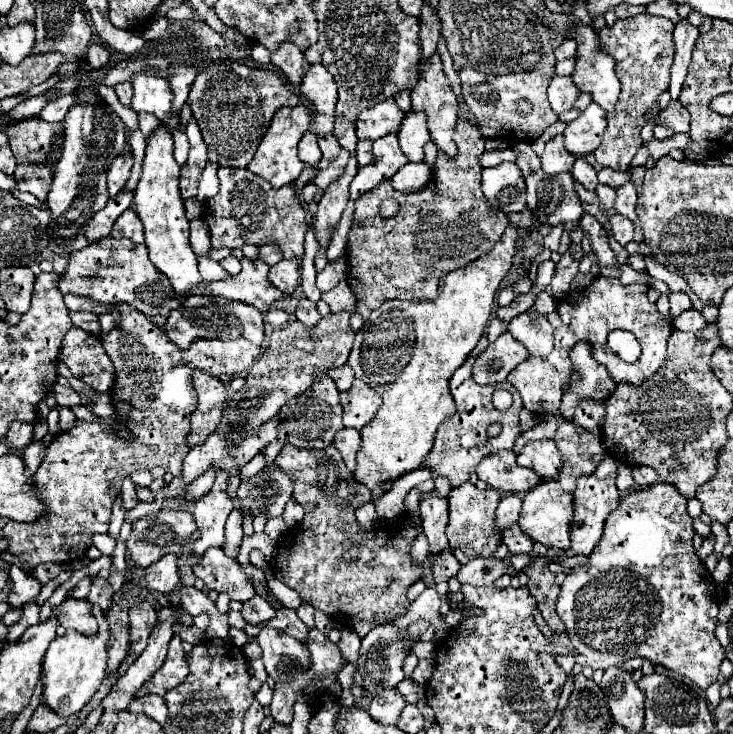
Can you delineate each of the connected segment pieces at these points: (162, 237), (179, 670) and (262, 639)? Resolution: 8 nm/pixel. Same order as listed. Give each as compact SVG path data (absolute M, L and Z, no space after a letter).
M159 126L145 150L143 174L135 188L135 210L145 226L145 244L149 248L149 260L153 266L169 278L175 296L187 296L187 290L201 284L203 278L197 270L197 258L189 246L189 220L185 216L185 204L179 194L179 164L173 158L173 138L165 126Z
M175 634L169 642L167 660L157 670L157 674L149 682L143 684L143 688L137 692L137 696L145 696L145 694L165 696L165 692L169 692L171 688L185 682L187 674L189 674L189 668L187 668L187 662L185 662L185 652L183 652L183 646L181 646L181 638L179 638L179 634Z
M263 628L259 632L259 636L257 636L257 642L263 648L263 664L265 664L265 670L267 670L267 674L273 680L277 680L275 666L277 666L277 662L279 662L279 658L283 654L291 656L297 664L303 664L303 668L309 664L309 652L303 646L303 642L295 640L293 636L281 632L281 630Z

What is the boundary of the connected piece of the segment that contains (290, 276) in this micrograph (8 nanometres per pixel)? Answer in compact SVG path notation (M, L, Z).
M281 260L279 264L269 268L269 280L275 288L279 288L285 294L291 294L301 280L299 274L299 260Z

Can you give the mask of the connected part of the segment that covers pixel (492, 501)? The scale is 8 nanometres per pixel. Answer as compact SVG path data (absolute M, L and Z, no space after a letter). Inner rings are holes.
M465 482L449 492L449 526L447 538L449 548L461 564L467 564L475 556L493 556L499 546L499 536L493 532L493 516L497 504L501 502L501 494L495 488L477 490L471 482Z

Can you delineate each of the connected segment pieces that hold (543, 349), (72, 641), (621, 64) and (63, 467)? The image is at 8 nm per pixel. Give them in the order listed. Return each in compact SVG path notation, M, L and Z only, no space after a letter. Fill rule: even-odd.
M535 310L523 312L509 322L509 332L531 356L547 356L553 350L553 326Z
M93 606L93 616L99 622L97 636L83 636L75 630L67 630L65 636L55 638L51 646L45 652L43 664L41 664L41 702L51 708L55 714L69 718L71 714L77 714L97 692L105 678L105 666L107 666L107 652L105 644L109 640L109 624L103 618L103 610L99 606Z
M639 14L633 18L617 20L611 28L603 28L599 50L607 52L616 61L616 75L621 83L619 99L615 108L607 114L607 128L601 146L595 150L595 158L601 166L613 170L627 170L635 152L643 140L639 136L645 122L645 114L657 96L669 88L669 68L675 54L673 44L675 24L661 16Z
M121 304L119 310L121 314L121 326L111 330L103 340L103 348L107 356L113 358L113 366L117 378L111 388L111 402L115 404L115 422L103 420L103 422L77 422L77 426L69 432L61 432L53 438L53 442L47 448L45 460L39 466L35 474L35 490L37 498L47 506L45 514L37 518L37 522L7 522L3 528L3 538L9 542L7 552L13 552L23 560L23 566L35 568L37 564L43 562L73 562L81 556L85 556L85 550L91 546L91 538L95 534L107 534L109 530L109 520L111 520L111 506L121 490L121 480L135 470L151 470L155 466L165 468L169 474L179 476L179 468L183 464L185 454L189 452L189 446L185 444L185 436L189 432L189 416L197 408L197 394L191 384L191 374L195 370L209 372L219 378L221 374L237 376L245 372L253 362L255 354L253 348L259 348L257 344L251 344L245 338L235 338L235 340L221 340L221 338L199 338L195 340L189 350L179 350L175 344L169 344L171 340L167 334L151 324L145 314L137 312L129 304ZM115 424L125 424L133 434L133 442L121 442L111 434L111 428L107 426Z

